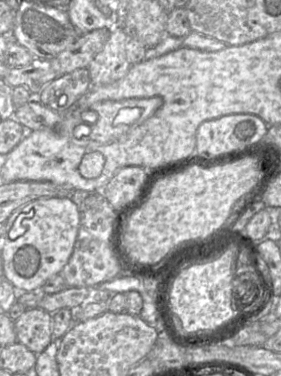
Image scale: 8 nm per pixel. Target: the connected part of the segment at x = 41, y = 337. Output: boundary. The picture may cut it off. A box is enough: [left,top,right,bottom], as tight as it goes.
[16,308,53,354]

